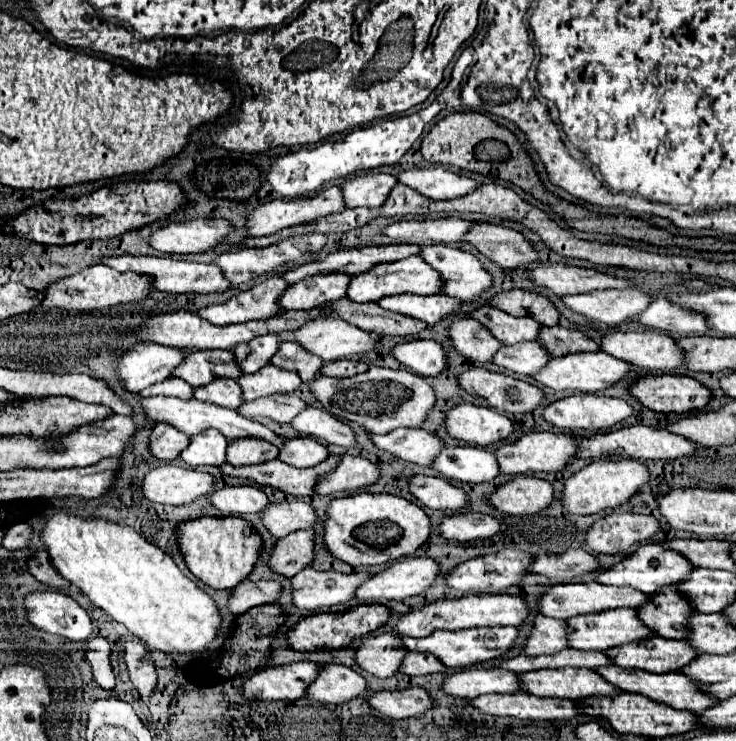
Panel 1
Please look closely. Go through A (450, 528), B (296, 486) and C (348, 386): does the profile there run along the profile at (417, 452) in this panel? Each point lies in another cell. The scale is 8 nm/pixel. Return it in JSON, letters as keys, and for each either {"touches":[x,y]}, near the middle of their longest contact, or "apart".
{"A":"apart","B":"apart","C":{"touches":[394,429]}}

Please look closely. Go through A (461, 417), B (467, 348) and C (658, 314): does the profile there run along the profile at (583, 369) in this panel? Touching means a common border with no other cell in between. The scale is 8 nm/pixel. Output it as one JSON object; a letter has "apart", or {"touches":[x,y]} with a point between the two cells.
{"A":"apart","B":"apart","C":"apart"}

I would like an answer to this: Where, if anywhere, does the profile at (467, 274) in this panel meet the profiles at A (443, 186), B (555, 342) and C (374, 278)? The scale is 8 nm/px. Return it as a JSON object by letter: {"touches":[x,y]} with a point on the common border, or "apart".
{"A":"apart","B":"apart","C":{"touches":[436,270]}}

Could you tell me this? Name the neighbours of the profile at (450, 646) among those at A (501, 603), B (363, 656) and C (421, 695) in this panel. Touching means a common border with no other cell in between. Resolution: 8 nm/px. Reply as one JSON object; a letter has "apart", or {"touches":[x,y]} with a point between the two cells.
{"A":{"touches":[458,630]},"B":{"touches":[403,645]},"C":"apart"}

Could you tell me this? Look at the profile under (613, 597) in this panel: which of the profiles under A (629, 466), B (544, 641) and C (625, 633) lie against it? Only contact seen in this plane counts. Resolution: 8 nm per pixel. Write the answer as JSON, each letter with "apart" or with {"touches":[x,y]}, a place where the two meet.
{"A":"apart","B":{"touches":[552,616]},"C":{"touches":[602,611]}}

